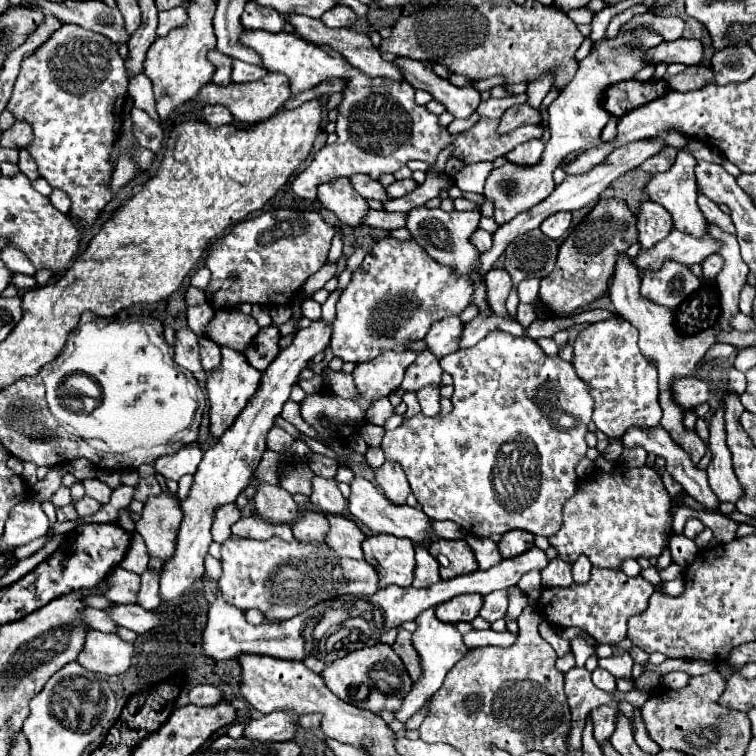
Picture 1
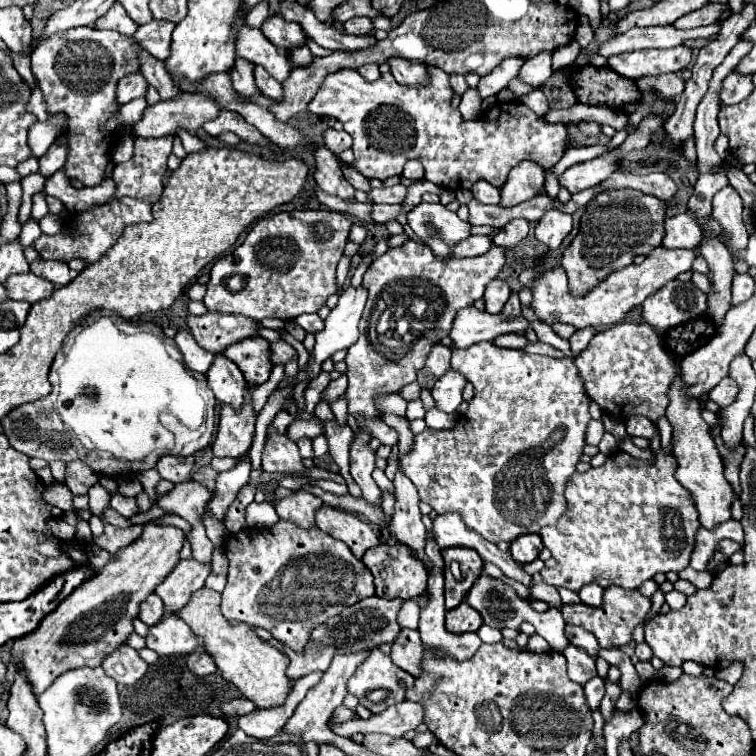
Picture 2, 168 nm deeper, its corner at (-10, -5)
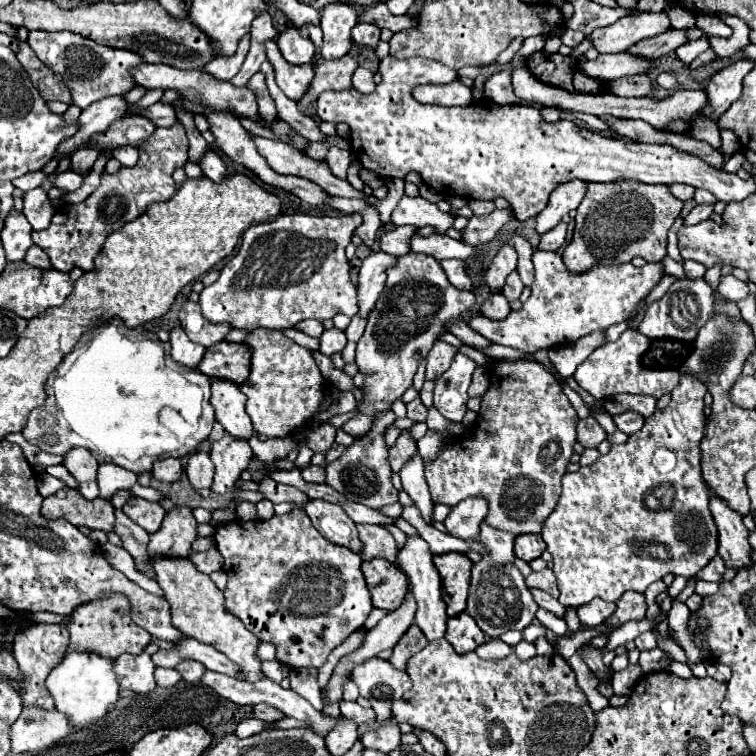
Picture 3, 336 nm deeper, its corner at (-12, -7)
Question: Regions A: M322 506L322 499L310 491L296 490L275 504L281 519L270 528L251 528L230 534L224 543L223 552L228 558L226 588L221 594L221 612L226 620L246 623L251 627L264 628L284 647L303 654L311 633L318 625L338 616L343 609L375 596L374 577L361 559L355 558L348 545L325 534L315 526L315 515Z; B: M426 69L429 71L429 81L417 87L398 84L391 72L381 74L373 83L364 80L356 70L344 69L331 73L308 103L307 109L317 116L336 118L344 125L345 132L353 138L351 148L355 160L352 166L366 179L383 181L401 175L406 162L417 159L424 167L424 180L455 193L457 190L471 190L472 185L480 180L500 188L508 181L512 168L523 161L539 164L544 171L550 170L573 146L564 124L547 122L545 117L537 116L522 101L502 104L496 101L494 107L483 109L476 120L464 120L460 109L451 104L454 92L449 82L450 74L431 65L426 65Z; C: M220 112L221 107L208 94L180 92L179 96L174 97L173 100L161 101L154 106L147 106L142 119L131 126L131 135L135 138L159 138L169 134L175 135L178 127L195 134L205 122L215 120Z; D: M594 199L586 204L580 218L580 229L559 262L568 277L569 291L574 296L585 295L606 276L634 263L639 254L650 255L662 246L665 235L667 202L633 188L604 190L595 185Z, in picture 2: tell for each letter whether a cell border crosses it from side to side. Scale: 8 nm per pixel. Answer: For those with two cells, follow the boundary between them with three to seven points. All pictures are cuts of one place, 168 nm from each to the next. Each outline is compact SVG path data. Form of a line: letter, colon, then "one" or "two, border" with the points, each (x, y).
A: two, border (280, 519), (292, 519), (304, 527), (315, 526)
B: one
C: one
D: one

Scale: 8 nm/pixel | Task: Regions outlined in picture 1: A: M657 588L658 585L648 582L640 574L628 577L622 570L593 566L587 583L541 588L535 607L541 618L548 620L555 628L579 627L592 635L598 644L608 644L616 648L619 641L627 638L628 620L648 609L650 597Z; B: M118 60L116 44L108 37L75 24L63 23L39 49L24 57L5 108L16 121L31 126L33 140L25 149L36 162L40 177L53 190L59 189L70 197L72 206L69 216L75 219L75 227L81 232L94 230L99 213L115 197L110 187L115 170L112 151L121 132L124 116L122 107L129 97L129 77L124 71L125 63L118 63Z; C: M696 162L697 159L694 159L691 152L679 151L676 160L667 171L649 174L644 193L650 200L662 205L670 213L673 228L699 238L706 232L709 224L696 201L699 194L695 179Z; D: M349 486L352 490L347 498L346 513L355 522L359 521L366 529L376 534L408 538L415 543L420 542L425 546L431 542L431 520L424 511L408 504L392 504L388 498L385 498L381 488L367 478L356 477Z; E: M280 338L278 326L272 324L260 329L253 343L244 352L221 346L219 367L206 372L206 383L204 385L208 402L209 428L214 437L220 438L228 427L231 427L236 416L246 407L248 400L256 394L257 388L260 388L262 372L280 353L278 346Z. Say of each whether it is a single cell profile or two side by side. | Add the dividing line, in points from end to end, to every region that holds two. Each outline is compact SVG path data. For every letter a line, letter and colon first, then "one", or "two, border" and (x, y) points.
A: one
B: one
C: one
D: one
E: two, border (244, 352), (244, 357), (261, 372)

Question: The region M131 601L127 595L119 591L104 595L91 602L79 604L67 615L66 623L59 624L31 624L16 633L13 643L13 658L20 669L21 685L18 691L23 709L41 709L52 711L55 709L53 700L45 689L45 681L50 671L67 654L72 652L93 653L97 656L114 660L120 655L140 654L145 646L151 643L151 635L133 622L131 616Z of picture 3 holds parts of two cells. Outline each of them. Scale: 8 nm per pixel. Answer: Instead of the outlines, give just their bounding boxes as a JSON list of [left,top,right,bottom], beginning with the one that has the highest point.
[[64,591,151,660],[13,624,68,712]]

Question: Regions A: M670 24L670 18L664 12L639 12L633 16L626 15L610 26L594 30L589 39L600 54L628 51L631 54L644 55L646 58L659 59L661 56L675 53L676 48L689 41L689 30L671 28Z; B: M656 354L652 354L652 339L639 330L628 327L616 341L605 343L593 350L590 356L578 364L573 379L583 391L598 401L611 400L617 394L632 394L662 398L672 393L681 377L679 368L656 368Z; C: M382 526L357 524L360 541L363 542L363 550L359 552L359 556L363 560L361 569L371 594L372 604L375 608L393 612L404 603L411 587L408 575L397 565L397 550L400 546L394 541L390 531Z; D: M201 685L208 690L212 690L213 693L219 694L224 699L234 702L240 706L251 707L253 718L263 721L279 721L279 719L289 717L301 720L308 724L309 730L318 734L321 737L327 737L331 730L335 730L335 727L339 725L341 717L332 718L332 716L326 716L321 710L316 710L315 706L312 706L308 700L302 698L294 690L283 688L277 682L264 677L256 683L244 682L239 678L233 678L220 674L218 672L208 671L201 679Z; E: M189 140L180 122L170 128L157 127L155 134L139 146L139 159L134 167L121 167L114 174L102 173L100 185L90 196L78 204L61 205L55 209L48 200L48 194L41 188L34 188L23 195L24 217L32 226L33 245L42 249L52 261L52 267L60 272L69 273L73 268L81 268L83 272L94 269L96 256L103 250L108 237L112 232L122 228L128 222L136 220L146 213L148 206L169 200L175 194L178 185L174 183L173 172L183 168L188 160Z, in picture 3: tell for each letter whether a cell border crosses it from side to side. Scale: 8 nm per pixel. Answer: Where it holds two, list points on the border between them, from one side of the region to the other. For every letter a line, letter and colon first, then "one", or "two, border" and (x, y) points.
A: two, border (670, 27), (650, 37), (639, 39), (628, 50)
B: one
C: two, border (363, 561), (372, 557), (384, 557), (396, 563)
D: two, border (251, 707), (258, 702), (267, 703), (276, 707), (285, 716)
E: two, border (56, 209), (44, 229), (33, 231)

